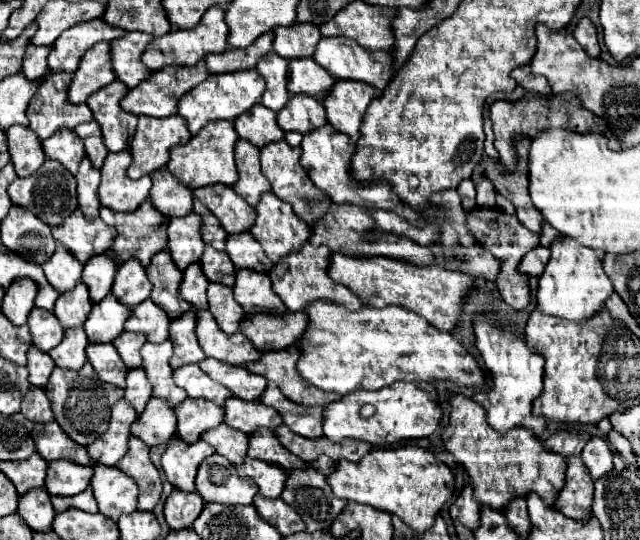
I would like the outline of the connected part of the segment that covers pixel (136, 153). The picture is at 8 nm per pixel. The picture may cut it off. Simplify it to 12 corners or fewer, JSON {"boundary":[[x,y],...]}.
{"boundary":[[180,115],[138,117],[128,177],[162,169],[188,143]]}

